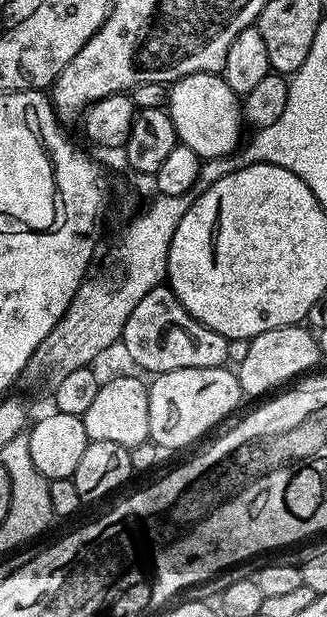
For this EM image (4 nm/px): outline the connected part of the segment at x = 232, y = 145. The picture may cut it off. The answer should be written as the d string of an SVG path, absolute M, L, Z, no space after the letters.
M220 73L192 74L172 83L167 90L167 109L175 124L178 143L191 148L203 160L224 158L238 149L243 131L241 104L242 99Z

